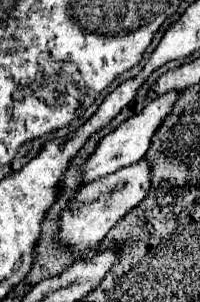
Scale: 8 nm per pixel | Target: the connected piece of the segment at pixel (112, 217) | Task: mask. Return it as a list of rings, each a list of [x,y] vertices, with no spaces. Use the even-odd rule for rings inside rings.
[[[140,159],[138,163],[124,167],[112,175],[86,183],[76,191],[74,199],[68,203],[66,209],[62,209],[58,217],[60,243],[64,243],[74,255],[86,253],[88,249],[96,249],[98,243],[106,237],[106,233],[118,223],[118,219],[122,219],[132,207],[136,207],[146,197],[148,189],[150,189],[150,175],[146,159]]]

